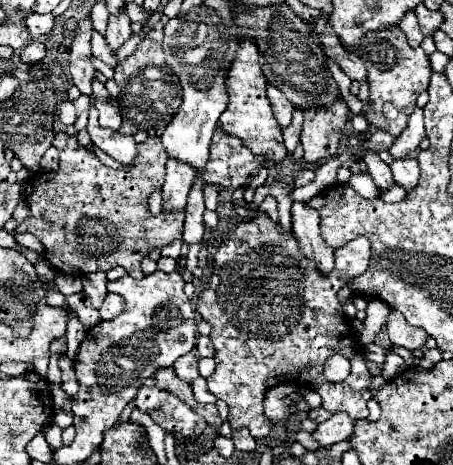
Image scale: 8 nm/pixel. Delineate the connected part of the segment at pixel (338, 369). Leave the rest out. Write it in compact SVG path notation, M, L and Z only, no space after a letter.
M333 354L323 366L323 376L329 382L343 382L349 376L349 370L351 370L351 360L347 360L343 354Z

